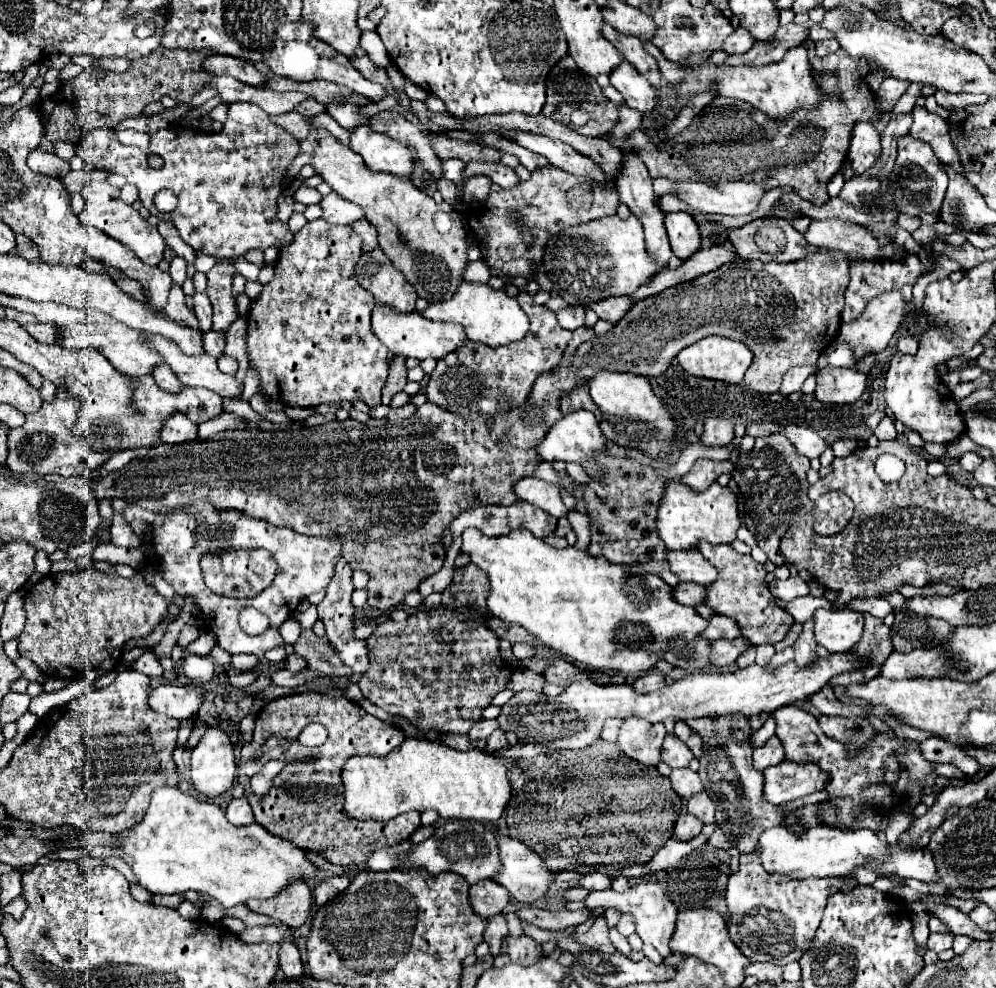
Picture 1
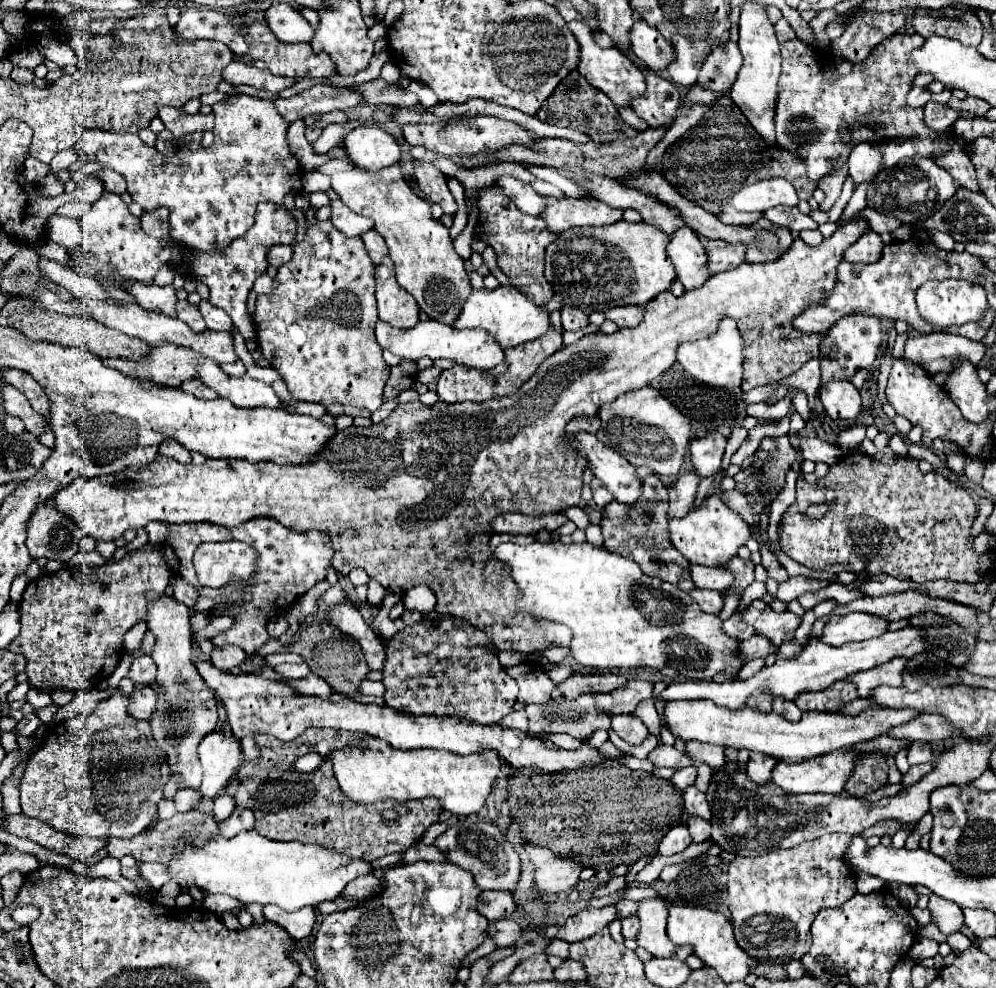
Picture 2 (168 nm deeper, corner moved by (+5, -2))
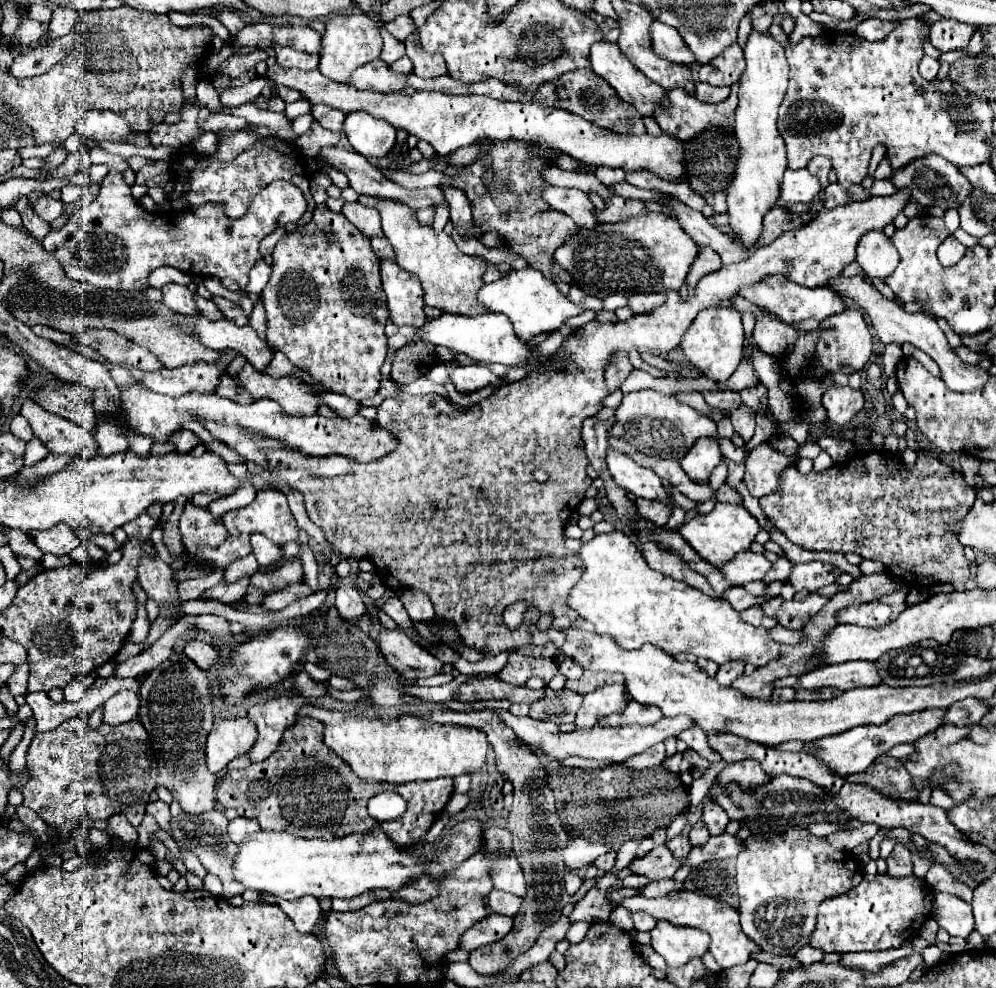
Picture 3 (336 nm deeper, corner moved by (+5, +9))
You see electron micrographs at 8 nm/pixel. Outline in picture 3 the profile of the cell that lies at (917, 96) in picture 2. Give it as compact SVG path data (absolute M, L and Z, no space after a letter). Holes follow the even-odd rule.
M925 55L925 57L919 61L919 73L921 73L927 81L933 79L933 77L937 75L937 71L939 71L939 61L937 61L937 59Z

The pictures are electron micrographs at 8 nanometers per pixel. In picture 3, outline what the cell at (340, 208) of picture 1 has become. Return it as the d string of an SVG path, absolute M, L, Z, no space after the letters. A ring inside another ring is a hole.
M347 203L341 213L343 213L363 235L367 235L367 237L383 235L383 231L381 231L381 217L379 217L377 209L363 207L363 205L359 205L359 203Z

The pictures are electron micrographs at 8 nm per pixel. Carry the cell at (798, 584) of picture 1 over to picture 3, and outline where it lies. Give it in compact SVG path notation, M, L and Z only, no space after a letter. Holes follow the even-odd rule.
M813 561L813 563L801 563L801 565L795 565L793 567L793 573L791 573L791 585L795 591L817 591L825 585L831 585L837 581L837 577L841 575L841 571L829 563L819 563L819 561Z

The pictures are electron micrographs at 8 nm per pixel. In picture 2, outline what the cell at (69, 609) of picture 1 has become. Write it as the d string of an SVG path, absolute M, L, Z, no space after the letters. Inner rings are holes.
M145 544L117 564L105 564L99 568L79 564L73 572L75 574L71 574L71 568L65 568L31 580L19 604L21 632L11 642L11 652L27 658L25 674L29 676L29 684L45 692L57 688L81 692L97 688L103 680L107 680L123 656L123 634L147 618L149 602L155 602L165 594L171 576L171 568L165 564L159 544Z

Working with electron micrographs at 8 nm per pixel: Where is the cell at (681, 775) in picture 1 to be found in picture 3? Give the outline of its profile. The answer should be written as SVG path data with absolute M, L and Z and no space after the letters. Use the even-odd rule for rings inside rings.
M705 803L703 823L707 825L711 835L721 835L721 833L725 833L725 825L729 823L729 817L723 811L723 807L719 807L717 803Z

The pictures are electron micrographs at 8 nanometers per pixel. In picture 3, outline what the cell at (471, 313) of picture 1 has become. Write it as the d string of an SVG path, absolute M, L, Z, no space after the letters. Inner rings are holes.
M521 269L521 271L511 271L507 277L483 285L477 293L479 301L491 311L491 313L503 313L511 319L517 335L525 341L529 341L531 337L537 337L541 333L553 333L557 329L561 329L571 317L581 315L585 309L581 309L579 305L571 303L567 295L563 295L555 283L547 277L543 277L541 271L535 269Z

